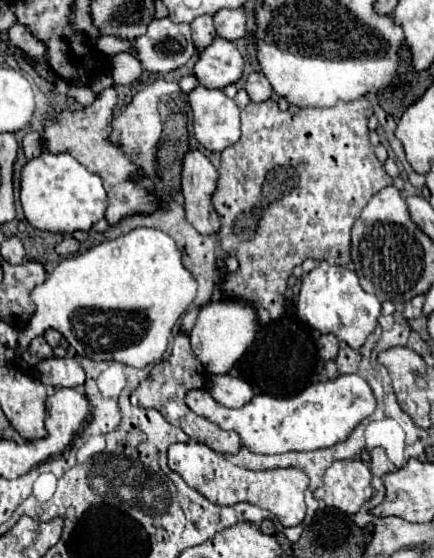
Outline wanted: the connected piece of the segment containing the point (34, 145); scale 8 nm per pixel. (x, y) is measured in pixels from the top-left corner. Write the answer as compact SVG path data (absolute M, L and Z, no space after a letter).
M28 131L22 139L22 151L28 159L34 159L38 157L42 151L44 151L44 145L42 145L42 135L36 133L36 131Z

